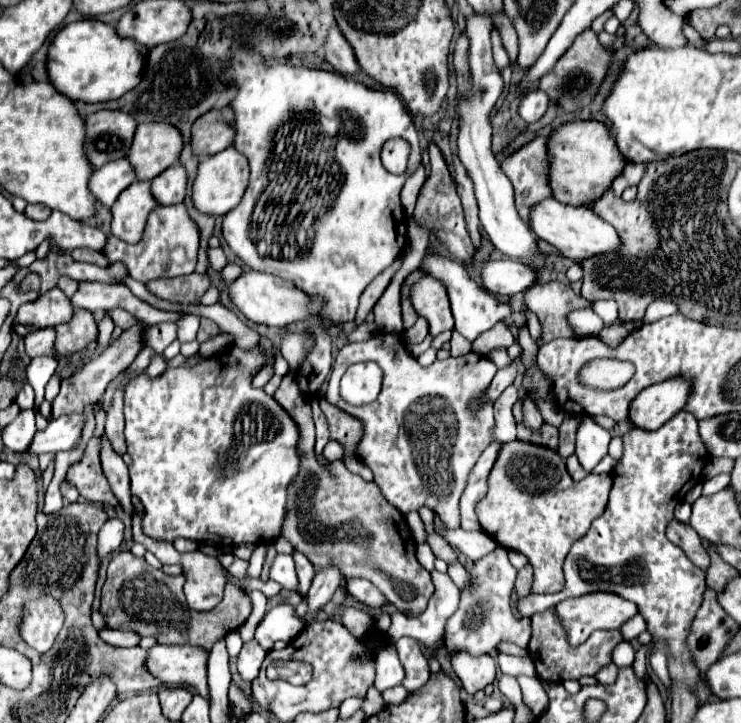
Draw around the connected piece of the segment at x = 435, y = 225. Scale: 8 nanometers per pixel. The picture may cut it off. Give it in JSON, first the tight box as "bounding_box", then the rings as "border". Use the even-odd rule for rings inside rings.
{"bounding_box":[414,143,474,273],"border":[[[436,143],[428,145],[428,155],[430,155],[432,173],[430,173],[430,179],[424,183],[424,187],[420,191],[414,217],[416,217],[418,223],[428,227],[432,233],[436,233],[436,237],[448,247],[450,255],[454,259],[458,259],[464,265],[464,269],[470,273],[474,269],[474,247],[472,247],[472,243],[468,239],[468,233],[466,233],[460,197],[456,195],[456,187],[454,187],[454,181],[450,177],[448,165],[446,165],[446,161],[444,161],[444,157],[442,157],[442,153],[440,153]]]}

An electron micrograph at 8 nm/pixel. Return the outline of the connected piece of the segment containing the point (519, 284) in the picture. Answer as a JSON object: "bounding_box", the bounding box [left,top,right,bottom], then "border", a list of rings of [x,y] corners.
{"bounding_box":[480,259,538,295],"border":[[[512,259],[490,261],[480,269],[480,275],[484,289],[494,295],[516,295],[528,291],[538,279],[538,273],[532,267]]]}

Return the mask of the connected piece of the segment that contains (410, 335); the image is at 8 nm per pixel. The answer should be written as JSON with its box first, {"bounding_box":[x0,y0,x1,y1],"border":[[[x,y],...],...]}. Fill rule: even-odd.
{"bounding_box":[404,317,428,345],"border":[[[418,317],[418,321],[414,323],[414,327],[412,329],[408,329],[404,335],[406,335],[406,343],[410,343],[410,345],[414,345],[414,343],[422,343],[424,339],[426,339],[426,333],[428,331],[428,323],[426,323],[426,319],[424,317]]]}

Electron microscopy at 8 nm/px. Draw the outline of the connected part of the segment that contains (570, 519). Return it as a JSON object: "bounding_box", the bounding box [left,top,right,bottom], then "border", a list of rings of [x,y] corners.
{"bounding_box":[476,441,612,593],"border":[[[524,441],[502,443],[488,475],[488,493],[476,503],[476,515],[498,545],[528,557],[534,567],[534,593],[556,593],[564,587],[562,563],[572,543],[604,513],[610,487],[612,475],[608,473],[590,473],[586,479],[574,481],[556,449]]]}

